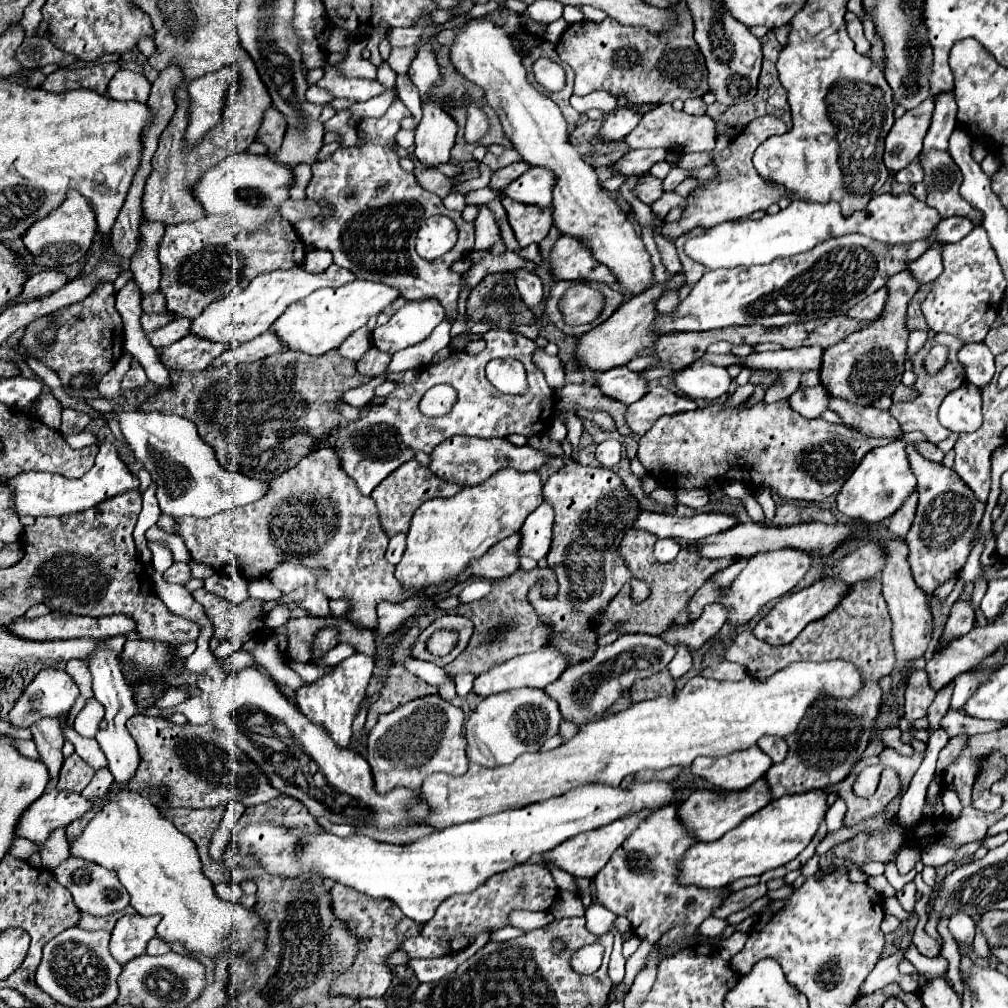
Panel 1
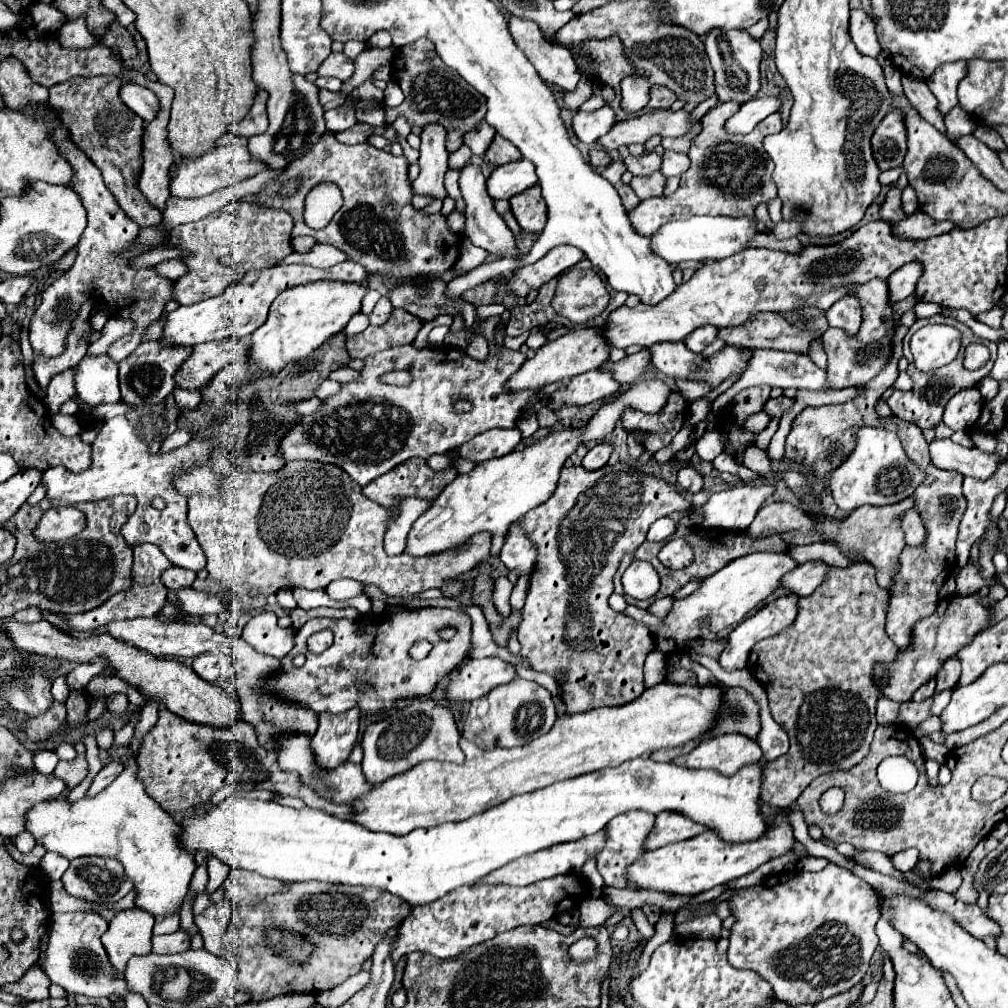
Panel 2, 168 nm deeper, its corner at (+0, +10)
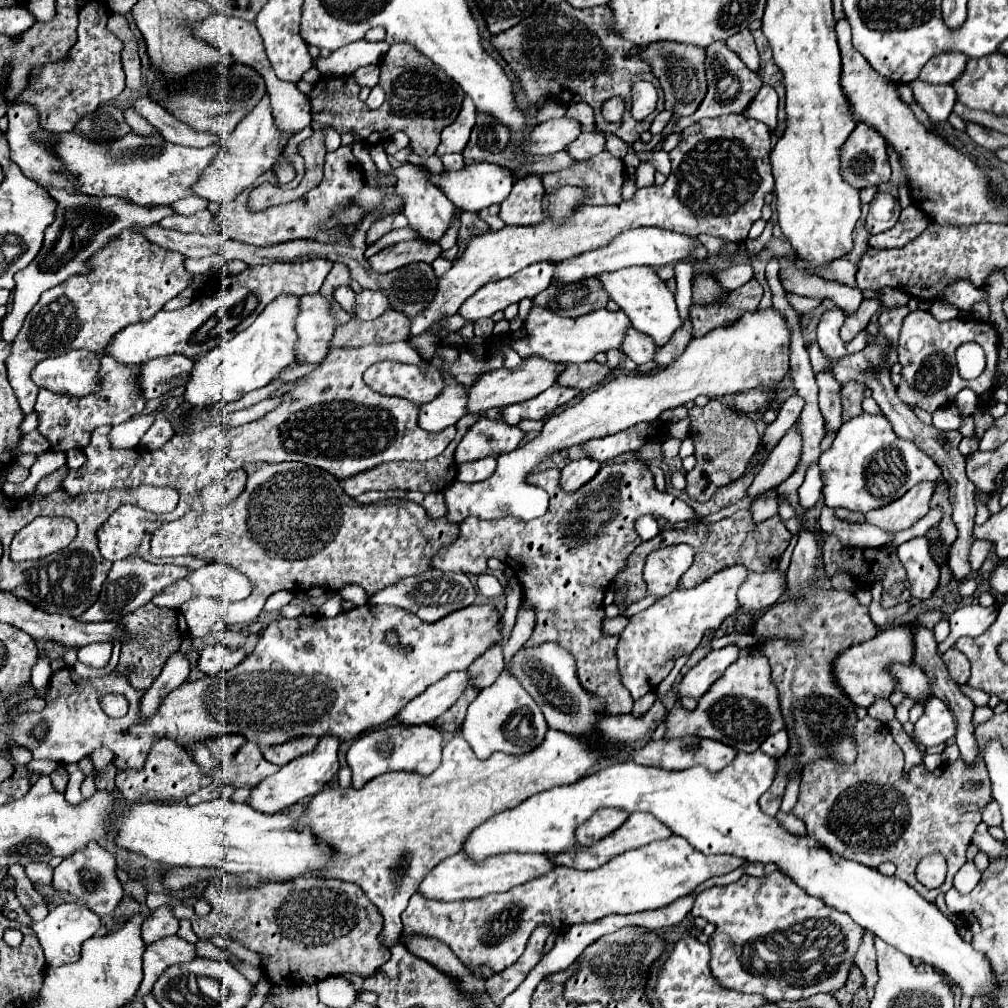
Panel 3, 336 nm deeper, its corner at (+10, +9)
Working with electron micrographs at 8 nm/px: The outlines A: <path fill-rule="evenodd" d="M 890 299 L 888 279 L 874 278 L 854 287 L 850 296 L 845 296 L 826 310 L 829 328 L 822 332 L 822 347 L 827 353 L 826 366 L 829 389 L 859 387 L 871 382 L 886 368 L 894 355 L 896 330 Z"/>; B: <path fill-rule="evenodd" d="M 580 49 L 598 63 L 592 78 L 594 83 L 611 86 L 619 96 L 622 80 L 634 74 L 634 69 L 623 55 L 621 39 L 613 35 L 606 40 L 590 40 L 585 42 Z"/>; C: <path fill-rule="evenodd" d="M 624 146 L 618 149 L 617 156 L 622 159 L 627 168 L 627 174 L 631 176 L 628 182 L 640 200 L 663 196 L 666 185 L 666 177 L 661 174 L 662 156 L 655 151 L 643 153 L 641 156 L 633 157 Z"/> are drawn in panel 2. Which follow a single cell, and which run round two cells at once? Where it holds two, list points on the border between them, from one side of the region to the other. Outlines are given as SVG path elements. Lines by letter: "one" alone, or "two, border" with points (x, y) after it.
A: two, border (851, 294), (855, 294), (861, 304), (858, 329), (850, 334), (841, 327), (829, 327)
B: one
C: two, border (659, 171), (646, 176), (634, 175), (631, 177)

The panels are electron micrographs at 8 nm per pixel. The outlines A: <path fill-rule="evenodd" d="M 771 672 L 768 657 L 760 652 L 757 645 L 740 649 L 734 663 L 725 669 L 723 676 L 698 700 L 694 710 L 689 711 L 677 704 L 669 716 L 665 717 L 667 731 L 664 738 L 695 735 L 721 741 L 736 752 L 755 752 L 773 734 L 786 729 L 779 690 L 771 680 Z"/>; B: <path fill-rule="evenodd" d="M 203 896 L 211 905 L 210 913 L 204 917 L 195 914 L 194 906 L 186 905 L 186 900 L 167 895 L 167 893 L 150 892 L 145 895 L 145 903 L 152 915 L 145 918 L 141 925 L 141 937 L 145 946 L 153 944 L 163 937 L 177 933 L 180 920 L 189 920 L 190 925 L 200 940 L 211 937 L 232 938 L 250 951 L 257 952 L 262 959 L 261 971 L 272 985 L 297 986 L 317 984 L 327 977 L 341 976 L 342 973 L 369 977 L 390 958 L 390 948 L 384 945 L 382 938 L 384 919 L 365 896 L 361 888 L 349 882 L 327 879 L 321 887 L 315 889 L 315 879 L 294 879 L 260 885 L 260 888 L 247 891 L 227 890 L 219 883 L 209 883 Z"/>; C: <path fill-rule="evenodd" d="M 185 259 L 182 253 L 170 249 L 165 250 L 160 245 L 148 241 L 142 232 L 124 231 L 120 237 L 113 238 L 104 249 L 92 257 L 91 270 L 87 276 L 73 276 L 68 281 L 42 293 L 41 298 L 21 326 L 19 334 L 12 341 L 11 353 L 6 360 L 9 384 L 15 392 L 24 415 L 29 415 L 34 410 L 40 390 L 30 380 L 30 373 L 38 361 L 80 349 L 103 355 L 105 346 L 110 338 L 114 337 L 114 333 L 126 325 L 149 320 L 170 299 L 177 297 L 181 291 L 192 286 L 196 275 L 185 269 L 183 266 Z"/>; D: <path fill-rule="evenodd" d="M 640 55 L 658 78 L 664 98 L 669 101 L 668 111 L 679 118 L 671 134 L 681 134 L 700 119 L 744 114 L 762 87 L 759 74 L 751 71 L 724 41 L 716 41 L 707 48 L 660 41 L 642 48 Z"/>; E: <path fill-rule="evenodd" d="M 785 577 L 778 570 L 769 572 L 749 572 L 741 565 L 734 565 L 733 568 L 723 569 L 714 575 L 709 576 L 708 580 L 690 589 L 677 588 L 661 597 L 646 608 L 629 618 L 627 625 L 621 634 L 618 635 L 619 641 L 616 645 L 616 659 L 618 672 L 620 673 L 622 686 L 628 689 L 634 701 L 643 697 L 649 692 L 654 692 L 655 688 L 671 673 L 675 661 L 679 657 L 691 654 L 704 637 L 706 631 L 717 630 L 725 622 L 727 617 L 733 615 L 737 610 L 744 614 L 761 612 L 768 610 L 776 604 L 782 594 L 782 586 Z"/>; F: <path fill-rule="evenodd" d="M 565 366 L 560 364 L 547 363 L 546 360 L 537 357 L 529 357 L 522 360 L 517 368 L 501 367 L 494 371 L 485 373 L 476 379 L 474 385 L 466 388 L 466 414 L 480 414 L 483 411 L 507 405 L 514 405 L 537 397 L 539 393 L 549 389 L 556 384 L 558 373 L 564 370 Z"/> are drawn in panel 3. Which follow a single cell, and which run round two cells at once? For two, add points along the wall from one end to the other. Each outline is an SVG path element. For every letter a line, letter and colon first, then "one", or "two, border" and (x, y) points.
A: one
B: two, border (153, 912), (158, 907), (165, 906), (180, 919)
C: one
D: two, border (706, 48), (704, 63), (707, 90), (696, 110), (690, 115), (684, 115), (679, 118)
E: two, border (749, 572), (741, 581), (736, 591), (738, 609)
F: one

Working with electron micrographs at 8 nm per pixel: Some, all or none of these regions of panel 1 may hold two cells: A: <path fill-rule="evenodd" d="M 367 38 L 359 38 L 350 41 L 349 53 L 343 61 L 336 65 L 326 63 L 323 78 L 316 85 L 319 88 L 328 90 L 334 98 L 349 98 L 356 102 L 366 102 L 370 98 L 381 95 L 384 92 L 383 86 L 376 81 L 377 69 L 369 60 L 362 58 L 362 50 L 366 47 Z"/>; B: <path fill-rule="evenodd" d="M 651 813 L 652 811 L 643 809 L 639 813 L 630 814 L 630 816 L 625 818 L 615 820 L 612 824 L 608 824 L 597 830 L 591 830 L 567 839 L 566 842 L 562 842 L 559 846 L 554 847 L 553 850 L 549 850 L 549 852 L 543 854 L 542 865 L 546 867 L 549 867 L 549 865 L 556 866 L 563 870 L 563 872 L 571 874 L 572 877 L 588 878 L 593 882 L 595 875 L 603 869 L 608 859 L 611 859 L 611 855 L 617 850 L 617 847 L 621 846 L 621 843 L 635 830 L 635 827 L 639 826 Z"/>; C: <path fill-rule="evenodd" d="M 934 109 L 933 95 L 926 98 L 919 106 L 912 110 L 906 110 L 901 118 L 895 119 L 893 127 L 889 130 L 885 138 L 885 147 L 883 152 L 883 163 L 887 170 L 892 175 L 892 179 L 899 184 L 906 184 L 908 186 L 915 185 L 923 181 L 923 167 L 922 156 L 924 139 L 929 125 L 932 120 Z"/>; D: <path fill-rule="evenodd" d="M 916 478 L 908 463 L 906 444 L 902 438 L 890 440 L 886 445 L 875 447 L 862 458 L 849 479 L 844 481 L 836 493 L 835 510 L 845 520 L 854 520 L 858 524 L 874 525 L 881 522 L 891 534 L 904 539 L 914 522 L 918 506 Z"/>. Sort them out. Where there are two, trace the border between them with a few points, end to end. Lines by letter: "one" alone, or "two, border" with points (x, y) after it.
A: two, border (336, 65), (344, 75), (364, 77), (375, 81)
B: one
C: two, border (921, 156), (918, 156), (892, 175)
D: two, border (915, 490), (899, 507), (883, 522)

